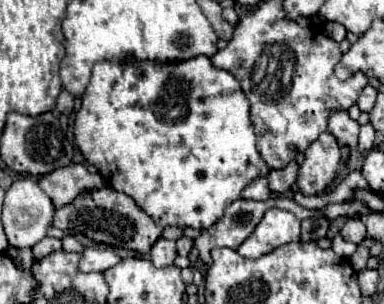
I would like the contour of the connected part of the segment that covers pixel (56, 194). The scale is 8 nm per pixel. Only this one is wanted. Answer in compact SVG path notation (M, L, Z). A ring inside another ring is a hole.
M70 164L68 168L56 168L40 178L40 188L50 196L56 208L62 208L76 200L76 196L86 188L98 186L98 176L90 174L82 164Z

